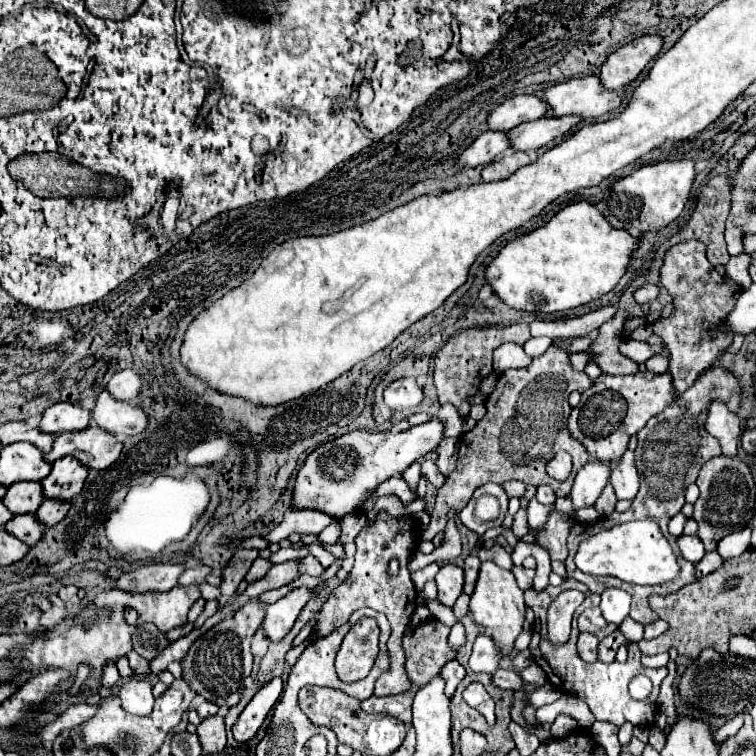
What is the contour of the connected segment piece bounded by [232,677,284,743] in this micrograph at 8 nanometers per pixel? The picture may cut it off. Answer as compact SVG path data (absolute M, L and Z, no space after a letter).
M274 677L252 697L252 701L246 705L246 709L240 713L236 725L232 727L234 739L238 743L246 743L248 739L252 739L256 735L256 731L264 723L266 715L278 701L278 697L282 693L282 685L284 685L282 677Z

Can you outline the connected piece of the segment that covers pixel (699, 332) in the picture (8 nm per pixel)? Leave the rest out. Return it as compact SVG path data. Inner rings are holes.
M692 239L680 245L674 245L660 267L660 283L674 297L674 313L668 319L658 319L652 325L652 331L660 335L670 351L670 375L674 381L674 391L684 393L702 371L712 367L716 357L732 343L728 335L712 335L712 329L722 321L730 309L736 305L736 299L742 293L742 287L730 277L720 277L706 259L706 247Z

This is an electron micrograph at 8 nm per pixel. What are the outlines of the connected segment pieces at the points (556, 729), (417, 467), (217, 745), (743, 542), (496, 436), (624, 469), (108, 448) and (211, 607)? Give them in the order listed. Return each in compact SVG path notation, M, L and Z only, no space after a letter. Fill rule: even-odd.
M558 715L550 731L554 737L568 737L574 729L576 729L576 719L572 719L570 715Z
M412 463L410 467L402 474L402 478L406 481L410 489L415 490L418 486L418 482L421 472L421 464L420 463Z
M212 715L206 717L198 725L198 737L202 743L202 749L206 753L222 753L226 749L226 731L224 731L224 717Z
M742 527L740 531L730 533L728 537L724 537L718 543L718 553L724 559L732 559L732 557L742 555L744 549L748 549L748 547L750 547L750 527Z
M550 347L542 357L534 359L524 369L508 369L500 373L498 387L492 395L486 399L486 415L482 421L476 423L476 427L468 433L464 433L458 441L460 457L458 467L452 475L446 477L446 483L438 489L436 505L432 511L430 525L422 531L422 539L432 539L434 531L444 531L448 521L448 511L460 513L472 493L486 483L498 483L504 485L506 481L518 479L526 485L550 485L556 493L556 497L566 497L572 489L572 481L576 471L590 459L586 447L570 435L568 429L568 395L574 389L588 389L592 385L592 379L588 379L586 373L578 373L570 367L568 353ZM502 435L504 435L504 449L502 449ZM568 451L574 459L572 473L566 481L556 481L546 473L546 463L558 453Z
M626 451L610 473L610 485L618 499L632 499L638 493L638 473L634 467L634 453Z
M88 427L82 431L60 433L54 439L52 451L44 453L48 463L54 463L62 457L74 457L88 469L106 469L110 467L122 451L122 443L116 435L100 429Z
M217 600L206 601L204 610L194 622L195 628L200 628L209 617L215 614L216 609L219 609L219 603Z

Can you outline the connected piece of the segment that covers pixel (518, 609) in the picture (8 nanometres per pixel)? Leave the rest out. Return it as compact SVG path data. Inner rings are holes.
M482 561L480 571L478 571L478 581L470 597L470 613L474 621L492 635L492 639L502 649L502 655L510 655L514 639L522 633L522 623L524 623L524 613L526 613L524 593L516 585L512 571L498 567L494 561Z

